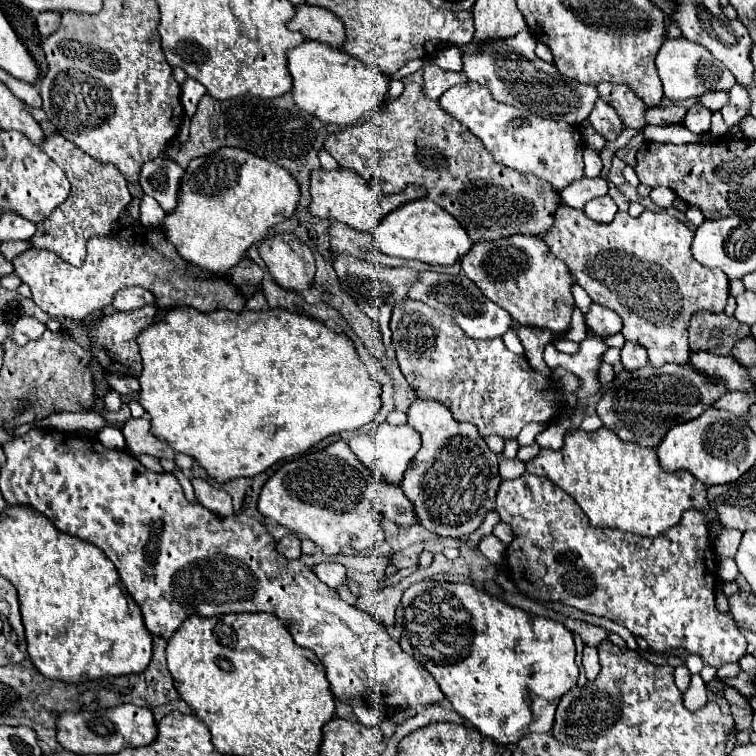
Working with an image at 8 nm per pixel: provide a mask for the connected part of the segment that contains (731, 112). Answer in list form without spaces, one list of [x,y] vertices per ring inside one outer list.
[[[726,105],[726,107],[720,109],[720,113],[722,113],[724,121],[732,127],[732,125],[736,125],[742,117],[748,115],[748,109],[738,109],[738,107],[734,107],[734,105]]]

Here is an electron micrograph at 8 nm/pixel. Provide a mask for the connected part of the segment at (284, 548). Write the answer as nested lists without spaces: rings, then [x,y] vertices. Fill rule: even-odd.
[[[288,535],[276,543],[276,551],[282,553],[286,559],[298,559],[300,557],[300,539],[298,535]]]

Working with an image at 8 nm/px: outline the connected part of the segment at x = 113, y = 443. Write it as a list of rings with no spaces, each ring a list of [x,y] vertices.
[[[104,427],[100,433],[98,433],[98,441],[108,447],[108,449],[124,449],[126,443],[124,443],[124,437],[120,433],[120,429],[116,427]]]

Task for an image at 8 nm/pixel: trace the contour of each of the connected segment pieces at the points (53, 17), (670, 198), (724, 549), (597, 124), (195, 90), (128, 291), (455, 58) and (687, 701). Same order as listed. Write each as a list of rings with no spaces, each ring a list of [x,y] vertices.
[[[38,13],[36,17],[36,25],[38,25],[38,31],[42,37],[48,37],[52,35],[58,27],[60,27],[60,13]]]
[[[654,187],[652,193],[650,193],[650,199],[652,199],[654,205],[658,205],[662,209],[668,209],[674,203],[676,193],[672,189],[668,189],[668,187]]]
[[[722,529],[718,535],[718,553],[724,557],[734,557],[740,545],[742,533],[740,531],[732,531],[732,529]]]
[[[598,99],[598,103],[594,105],[594,111],[590,113],[588,119],[594,125],[594,129],[600,135],[604,135],[604,139],[616,139],[620,135],[620,131],[624,129],[624,123],[618,117],[616,109],[602,99]]]
[[[186,77],[184,83],[180,85],[182,87],[182,93],[180,93],[180,101],[182,101],[182,107],[184,107],[184,113],[188,117],[194,115],[196,111],[196,105],[198,105],[198,99],[202,99],[202,95],[206,93],[206,87],[202,87],[202,83],[198,83],[196,79],[192,77]]]
[[[144,287],[120,289],[112,301],[116,311],[134,311],[134,309],[140,309],[140,307],[150,305],[150,303],[154,303],[154,295]]]
[[[446,45],[446,47],[440,47],[434,55],[434,61],[446,69],[446,71],[462,71],[462,47],[460,45]]]
[[[698,673],[690,675],[690,685],[684,693],[684,705],[690,711],[696,711],[700,707],[704,707],[708,701],[708,693],[706,693],[706,683],[702,681],[702,677]]]

